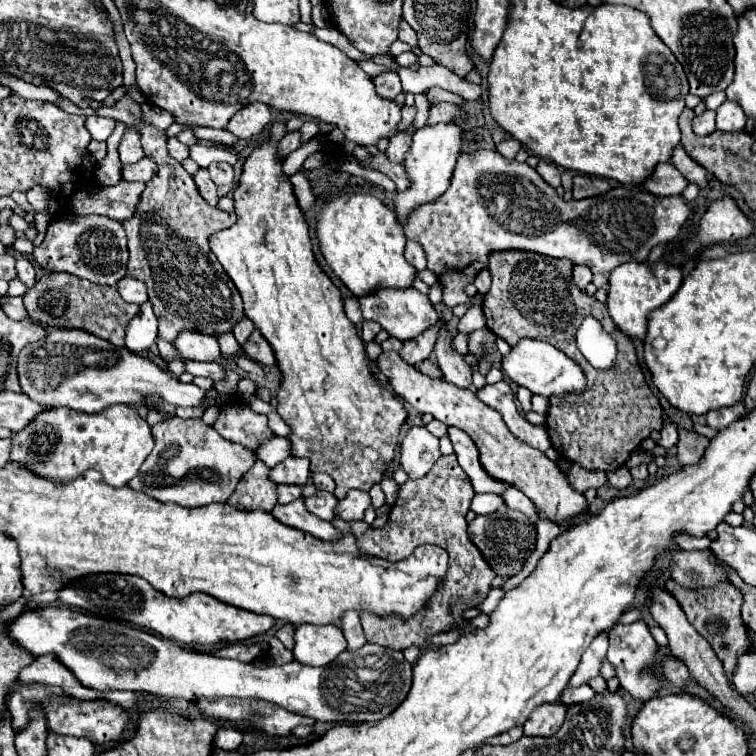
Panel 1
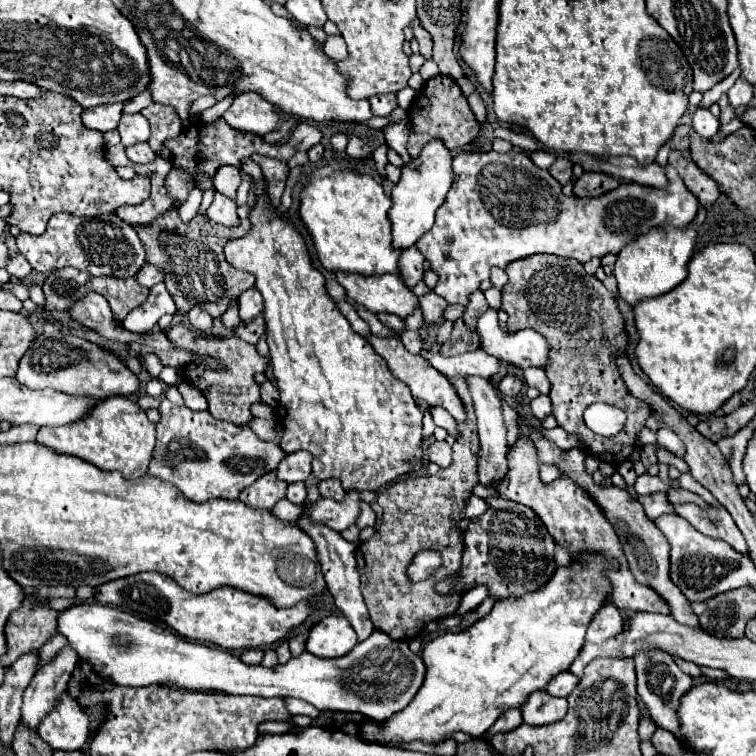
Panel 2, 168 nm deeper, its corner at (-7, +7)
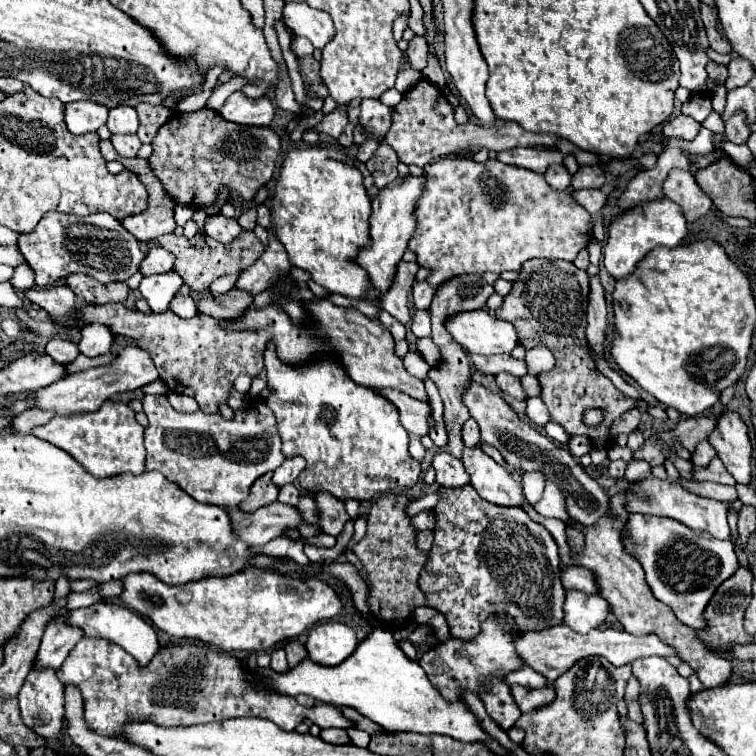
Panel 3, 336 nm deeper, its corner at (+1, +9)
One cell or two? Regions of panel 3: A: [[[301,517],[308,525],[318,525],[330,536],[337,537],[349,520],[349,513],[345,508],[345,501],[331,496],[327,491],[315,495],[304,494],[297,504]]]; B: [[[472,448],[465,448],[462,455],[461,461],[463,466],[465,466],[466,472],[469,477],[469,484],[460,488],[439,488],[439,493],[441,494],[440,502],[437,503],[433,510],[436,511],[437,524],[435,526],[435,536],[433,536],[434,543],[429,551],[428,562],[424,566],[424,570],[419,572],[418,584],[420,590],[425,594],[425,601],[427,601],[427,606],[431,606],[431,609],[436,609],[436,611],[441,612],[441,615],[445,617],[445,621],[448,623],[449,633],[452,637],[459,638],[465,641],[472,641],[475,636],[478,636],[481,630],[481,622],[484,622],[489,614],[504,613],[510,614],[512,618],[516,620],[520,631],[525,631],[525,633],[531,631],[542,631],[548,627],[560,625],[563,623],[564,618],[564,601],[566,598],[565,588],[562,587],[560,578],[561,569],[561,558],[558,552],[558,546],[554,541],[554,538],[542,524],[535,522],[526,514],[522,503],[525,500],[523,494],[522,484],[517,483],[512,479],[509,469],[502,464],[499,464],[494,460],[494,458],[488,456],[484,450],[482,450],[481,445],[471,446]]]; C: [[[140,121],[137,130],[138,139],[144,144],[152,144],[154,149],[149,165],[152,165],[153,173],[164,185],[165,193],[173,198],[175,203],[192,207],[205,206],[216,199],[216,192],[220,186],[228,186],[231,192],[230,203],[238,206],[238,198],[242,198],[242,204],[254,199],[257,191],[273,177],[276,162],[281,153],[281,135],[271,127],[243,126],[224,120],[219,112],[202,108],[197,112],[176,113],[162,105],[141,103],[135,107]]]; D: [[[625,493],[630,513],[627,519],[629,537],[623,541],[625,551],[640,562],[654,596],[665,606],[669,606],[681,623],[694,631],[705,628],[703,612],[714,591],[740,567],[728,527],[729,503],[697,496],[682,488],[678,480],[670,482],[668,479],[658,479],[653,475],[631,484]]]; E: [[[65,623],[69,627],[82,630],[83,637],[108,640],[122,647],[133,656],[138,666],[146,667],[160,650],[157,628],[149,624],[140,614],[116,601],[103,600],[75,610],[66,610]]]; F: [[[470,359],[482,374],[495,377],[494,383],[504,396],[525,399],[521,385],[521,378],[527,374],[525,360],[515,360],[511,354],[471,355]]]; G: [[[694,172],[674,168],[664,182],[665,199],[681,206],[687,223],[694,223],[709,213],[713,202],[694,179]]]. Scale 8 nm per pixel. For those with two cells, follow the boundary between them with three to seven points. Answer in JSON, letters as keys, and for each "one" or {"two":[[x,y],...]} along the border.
{"A":{"two":[[313,495],[318,515],[318,525]]},"B":{"two":[[469,482],[473,489],[487,501],[499,505],[521,505]]},"C":{"two":[[174,112],[159,128],[151,139],[151,143]]},"D":{"two":[[630,513],[670,517],[696,531],[732,540]]},"E":"one","F":{"two":[[494,376],[500,371],[505,371],[516,375],[520,379]]},"G":"one"}

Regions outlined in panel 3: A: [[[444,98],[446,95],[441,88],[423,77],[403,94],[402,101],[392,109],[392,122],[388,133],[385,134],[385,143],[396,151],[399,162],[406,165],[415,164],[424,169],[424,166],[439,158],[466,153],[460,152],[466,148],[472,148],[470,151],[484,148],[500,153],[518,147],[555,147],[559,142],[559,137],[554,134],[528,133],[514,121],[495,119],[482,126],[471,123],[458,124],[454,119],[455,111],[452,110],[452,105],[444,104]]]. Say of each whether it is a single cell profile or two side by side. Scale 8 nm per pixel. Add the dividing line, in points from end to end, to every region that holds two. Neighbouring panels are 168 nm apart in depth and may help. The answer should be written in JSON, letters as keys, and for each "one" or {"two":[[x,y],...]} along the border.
{"A":"one"}

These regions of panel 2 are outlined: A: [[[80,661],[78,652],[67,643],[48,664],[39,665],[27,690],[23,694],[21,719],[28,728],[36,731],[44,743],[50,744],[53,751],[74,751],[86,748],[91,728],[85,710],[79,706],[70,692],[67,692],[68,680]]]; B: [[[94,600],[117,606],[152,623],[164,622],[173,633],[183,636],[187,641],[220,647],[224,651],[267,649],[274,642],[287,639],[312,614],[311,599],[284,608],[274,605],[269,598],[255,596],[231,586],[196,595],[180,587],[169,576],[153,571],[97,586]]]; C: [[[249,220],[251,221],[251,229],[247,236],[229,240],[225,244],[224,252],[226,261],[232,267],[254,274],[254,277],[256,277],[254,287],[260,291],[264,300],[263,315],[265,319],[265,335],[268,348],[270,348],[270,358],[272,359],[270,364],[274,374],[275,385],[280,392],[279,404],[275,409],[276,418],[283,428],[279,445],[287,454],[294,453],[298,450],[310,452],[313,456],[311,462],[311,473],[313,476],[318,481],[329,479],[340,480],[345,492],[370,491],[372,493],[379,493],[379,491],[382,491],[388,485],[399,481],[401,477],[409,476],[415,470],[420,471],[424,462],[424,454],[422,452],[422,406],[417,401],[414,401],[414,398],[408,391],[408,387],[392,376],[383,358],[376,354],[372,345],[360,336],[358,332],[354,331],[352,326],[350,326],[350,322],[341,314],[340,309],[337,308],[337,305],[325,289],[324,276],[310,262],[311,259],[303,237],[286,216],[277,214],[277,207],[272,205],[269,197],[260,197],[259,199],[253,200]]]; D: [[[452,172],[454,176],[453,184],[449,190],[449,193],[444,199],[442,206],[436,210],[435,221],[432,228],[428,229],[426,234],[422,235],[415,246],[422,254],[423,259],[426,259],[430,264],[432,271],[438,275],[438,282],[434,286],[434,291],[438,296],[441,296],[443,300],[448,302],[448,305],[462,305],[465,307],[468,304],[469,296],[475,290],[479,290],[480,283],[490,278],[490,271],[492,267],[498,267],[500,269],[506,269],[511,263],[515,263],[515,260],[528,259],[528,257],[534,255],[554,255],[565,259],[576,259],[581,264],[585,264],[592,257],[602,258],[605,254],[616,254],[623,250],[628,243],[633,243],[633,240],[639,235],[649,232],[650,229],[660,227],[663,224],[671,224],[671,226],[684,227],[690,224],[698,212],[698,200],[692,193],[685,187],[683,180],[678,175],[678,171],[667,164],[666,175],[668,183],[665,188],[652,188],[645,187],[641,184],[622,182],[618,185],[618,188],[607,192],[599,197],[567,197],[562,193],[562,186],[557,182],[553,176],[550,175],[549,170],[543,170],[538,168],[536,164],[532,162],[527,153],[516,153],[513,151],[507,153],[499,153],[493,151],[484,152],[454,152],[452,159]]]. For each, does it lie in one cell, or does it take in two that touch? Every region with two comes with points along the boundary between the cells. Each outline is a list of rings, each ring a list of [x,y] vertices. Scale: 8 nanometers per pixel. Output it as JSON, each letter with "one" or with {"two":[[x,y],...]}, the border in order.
{"A":{"two":[[66,691],[55,700],[51,710],[36,725],[36,730]]},"B":"one","C":"one","D":"one"}

